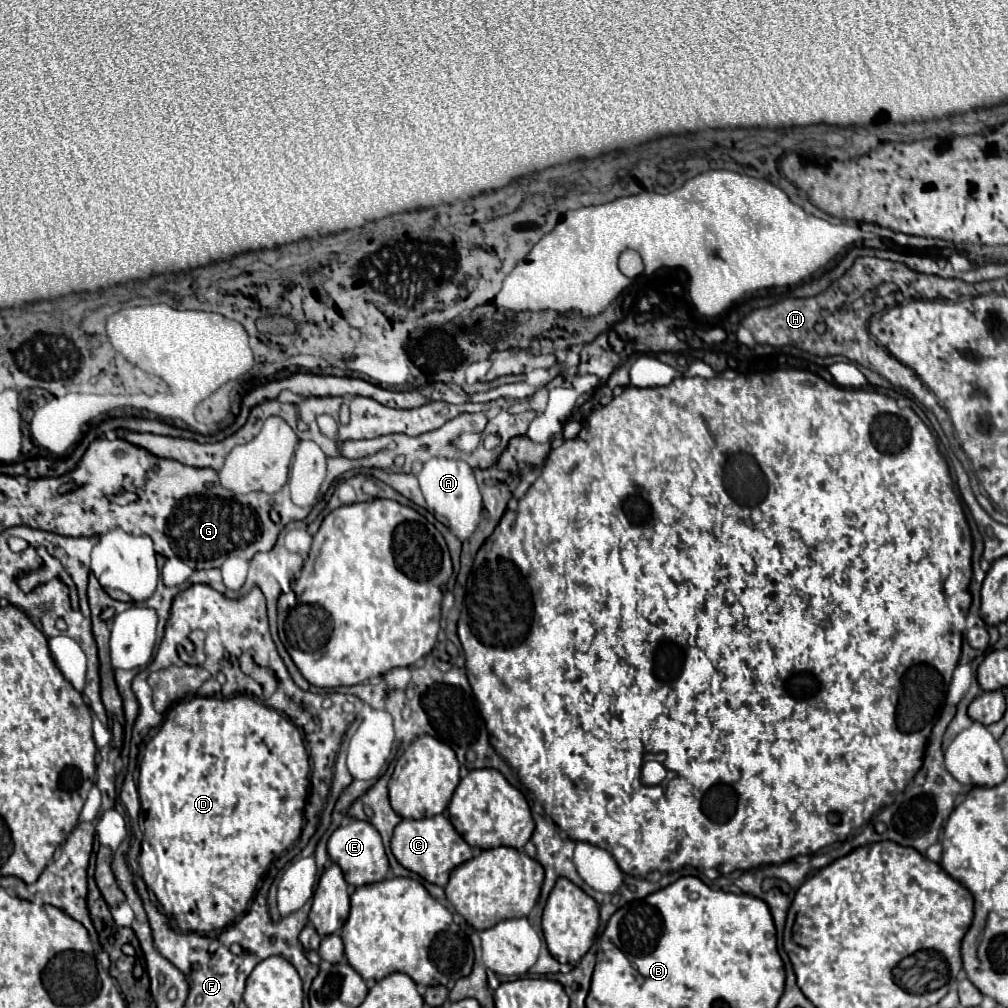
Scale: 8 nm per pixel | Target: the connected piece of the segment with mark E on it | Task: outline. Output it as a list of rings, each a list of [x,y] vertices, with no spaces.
[[[352,819],[340,825],[328,839],[328,855],[342,869],[348,885],[360,887],[360,885],[380,883],[388,875],[388,857],[386,857],[380,833],[376,833],[376,829],[372,829],[372,825],[368,825],[366,821]]]

